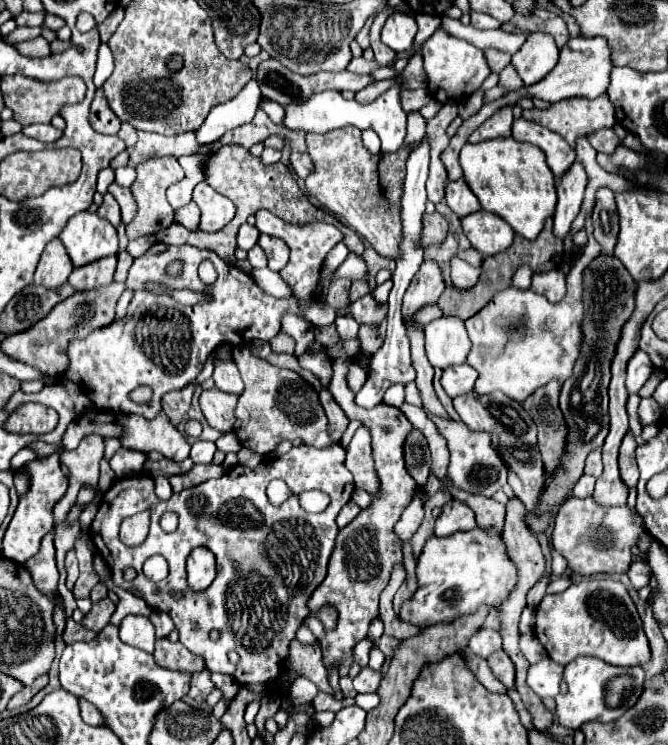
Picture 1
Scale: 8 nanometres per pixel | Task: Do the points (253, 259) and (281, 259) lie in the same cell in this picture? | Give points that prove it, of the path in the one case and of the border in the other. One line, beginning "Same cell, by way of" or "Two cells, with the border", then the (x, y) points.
Two cells, with the border (258, 244), (266, 254), (267, 266)

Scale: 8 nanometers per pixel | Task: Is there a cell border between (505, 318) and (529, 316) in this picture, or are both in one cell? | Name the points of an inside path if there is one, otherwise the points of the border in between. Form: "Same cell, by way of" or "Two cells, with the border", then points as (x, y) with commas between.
Same cell, by way of (517, 320)

